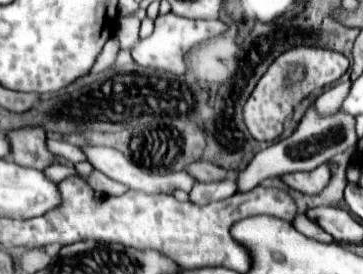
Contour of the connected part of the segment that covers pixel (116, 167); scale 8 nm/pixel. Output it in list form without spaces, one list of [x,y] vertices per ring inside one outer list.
[[[80,146],[80,150],[86,156],[86,162],[90,162],[96,170],[106,174],[108,178],[122,182],[130,186],[132,190],[142,190],[148,194],[168,194],[174,188],[180,188],[188,192],[192,184],[192,176],[188,172],[170,172],[168,176],[152,176],[136,168],[128,158],[122,156],[116,148],[106,148],[106,146]]]

